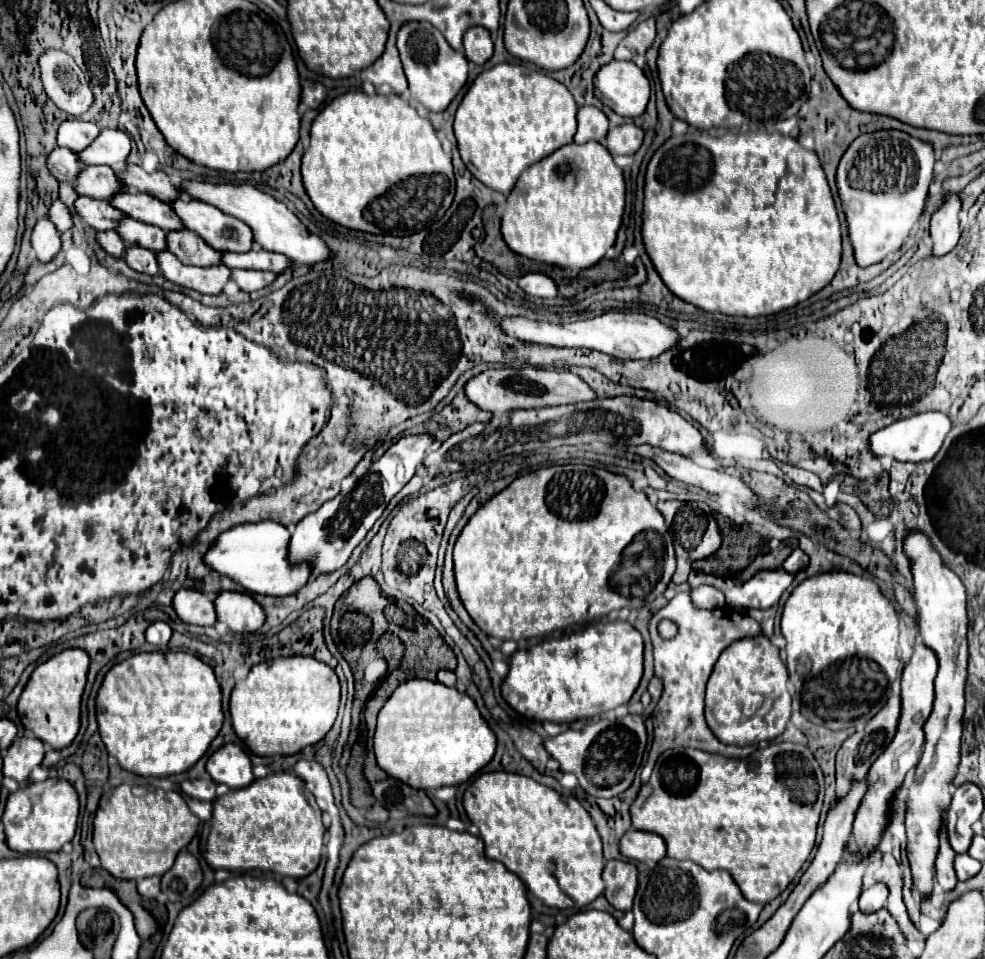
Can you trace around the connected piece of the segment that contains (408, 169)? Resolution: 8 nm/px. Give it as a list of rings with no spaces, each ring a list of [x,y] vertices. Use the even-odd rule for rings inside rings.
[[[361,91],[345,93],[337,99],[333,99],[325,109],[321,109],[321,113],[311,123],[311,143],[305,149],[303,159],[301,159],[301,177],[303,177],[303,187],[309,195],[309,199],[313,201],[315,209],[323,217],[327,217],[329,221],[339,223],[347,229],[365,231],[365,233],[373,233],[373,235],[413,235],[417,231],[423,231],[445,215],[445,211],[447,211],[447,207],[451,207],[453,195],[455,195],[455,177],[453,177],[451,157],[443,151],[441,141],[437,139],[433,125],[427,119],[419,117],[417,111],[395,93],[391,93],[387,97],[385,95],[365,95]]]

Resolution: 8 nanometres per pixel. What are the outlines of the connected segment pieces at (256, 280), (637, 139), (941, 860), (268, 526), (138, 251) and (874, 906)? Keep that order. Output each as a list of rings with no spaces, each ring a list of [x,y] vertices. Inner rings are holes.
[[[231,269],[231,281],[237,283],[237,287],[241,291],[259,291],[263,287],[267,287],[271,281],[275,279],[275,275],[271,275],[271,271],[245,271],[245,269]]]
[[[631,123],[617,125],[607,133],[607,151],[611,155],[633,155],[643,143],[643,129]]]
[[[943,819],[941,831],[939,831],[939,853],[937,853],[937,859],[935,859],[935,875],[937,875],[937,883],[941,883],[941,887],[945,891],[953,889],[955,883],[957,883],[955,869],[953,869],[955,855],[957,853],[953,851],[949,837],[947,837],[947,821]]]
[[[275,521],[233,525],[231,529],[219,533],[217,539],[209,545],[207,553],[203,555],[203,563],[215,573],[225,575],[231,581],[239,583],[249,593],[275,595],[275,597],[291,595],[309,581],[311,569],[305,563],[295,567],[287,561],[289,537],[291,537],[289,529]]]
[[[127,247],[127,251],[123,253],[123,259],[137,273],[147,273],[147,275],[159,273],[159,267],[155,263],[155,253],[143,247]]]
[[[877,881],[877,883],[873,883],[871,887],[867,887],[867,889],[863,891],[863,895],[861,895],[861,899],[859,899],[859,909],[861,909],[863,913],[879,911],[879,909],[885,905],[887,895],[889,895],[887,885],[881,883],[881,881]]]

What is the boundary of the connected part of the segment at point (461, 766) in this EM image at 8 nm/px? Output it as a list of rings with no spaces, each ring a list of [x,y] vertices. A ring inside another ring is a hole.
[[[407,679],[393,691],[393,695],[381,707],[381,713],[377,717],[373,747],[375,747],[377,765],[389,777],[395,777],[415,789],[427,791],[427,789],[437,789],[443,785],[465,783],[469,777],[473,777],[493,759],[497,739],[469,695],[459,693],[457,689],[437,681]]]

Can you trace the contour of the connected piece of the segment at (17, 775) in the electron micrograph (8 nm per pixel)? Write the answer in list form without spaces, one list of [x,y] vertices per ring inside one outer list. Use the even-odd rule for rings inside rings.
[[[15,739],[3,755],[3,775],[23,781],[31,769],[43,761],[43,753],[43,743],[39,739]]]

